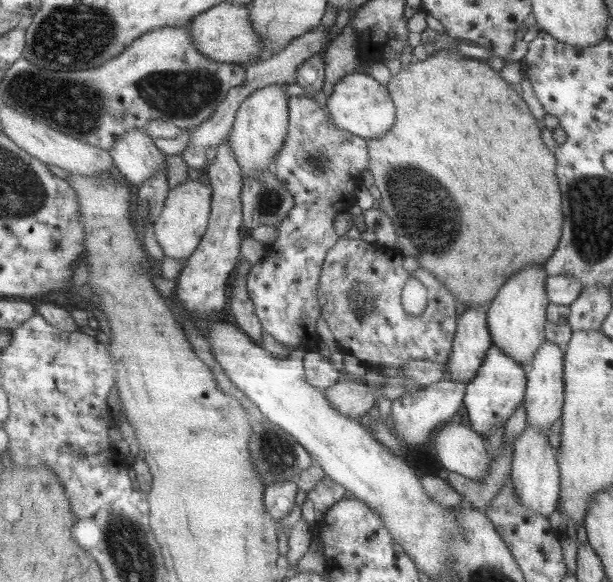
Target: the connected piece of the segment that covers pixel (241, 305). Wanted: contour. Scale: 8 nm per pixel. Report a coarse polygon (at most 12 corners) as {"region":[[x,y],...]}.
{"region":[[251,263],[237,265],[231,290],[235,324],[263,347],[262,322],[256,315],[247,275]]}

